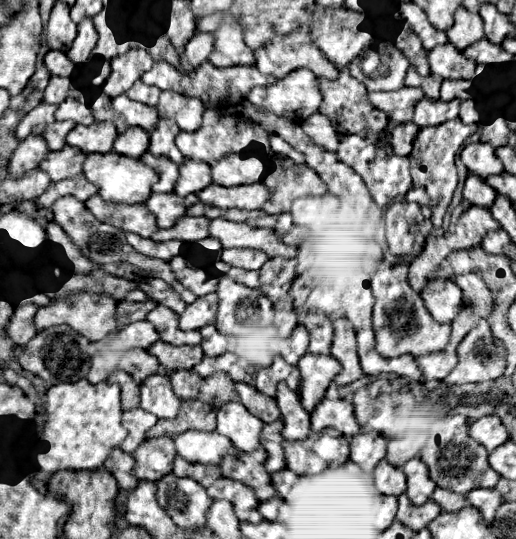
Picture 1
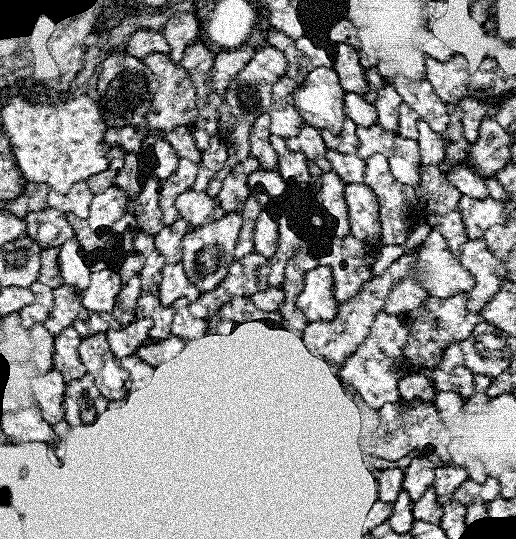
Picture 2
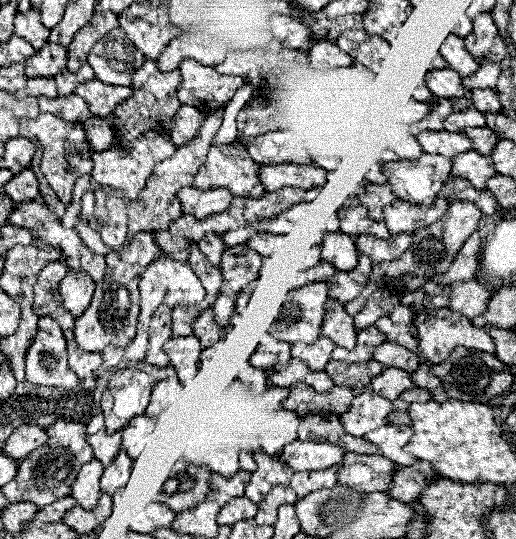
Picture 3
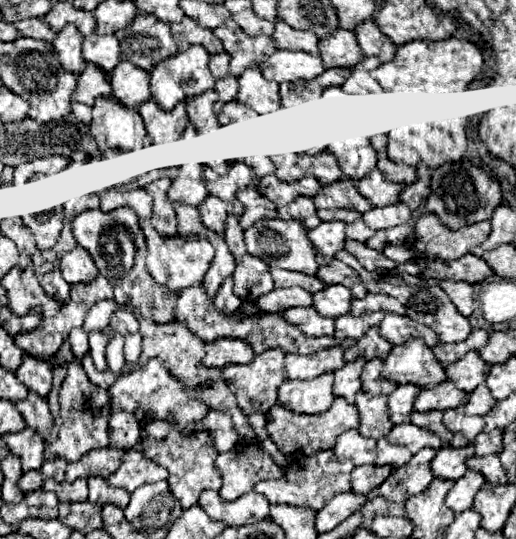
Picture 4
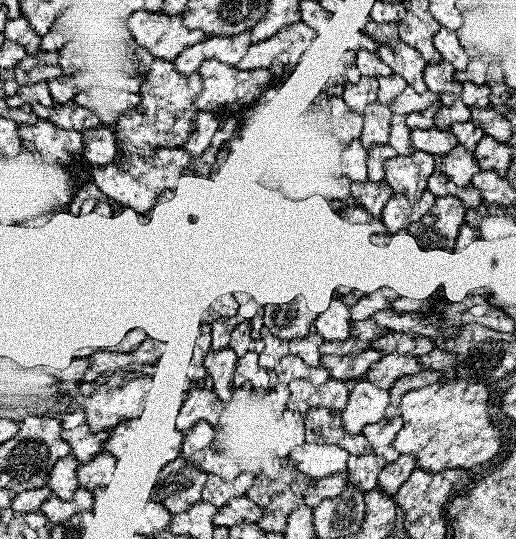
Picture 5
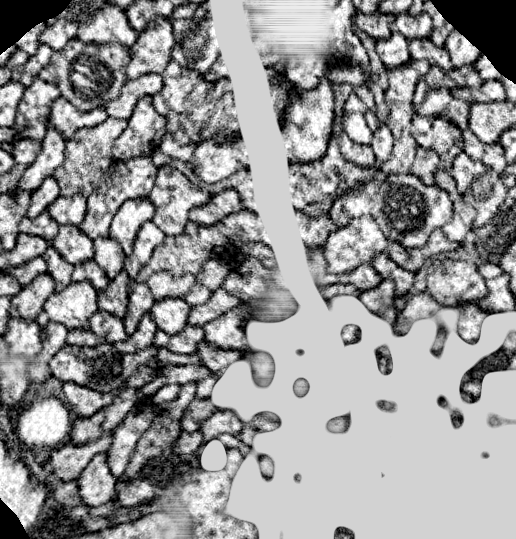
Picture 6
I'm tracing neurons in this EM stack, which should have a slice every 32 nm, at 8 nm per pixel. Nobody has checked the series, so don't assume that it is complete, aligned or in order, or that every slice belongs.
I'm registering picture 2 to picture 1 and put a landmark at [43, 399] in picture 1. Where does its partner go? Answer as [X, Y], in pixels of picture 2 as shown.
[75, 95]

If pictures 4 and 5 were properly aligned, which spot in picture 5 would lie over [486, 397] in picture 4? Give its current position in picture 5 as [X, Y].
[472, 139]

